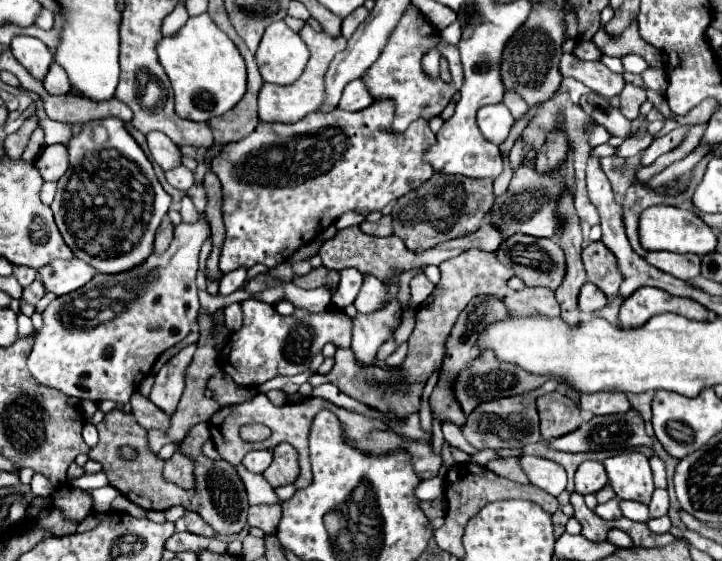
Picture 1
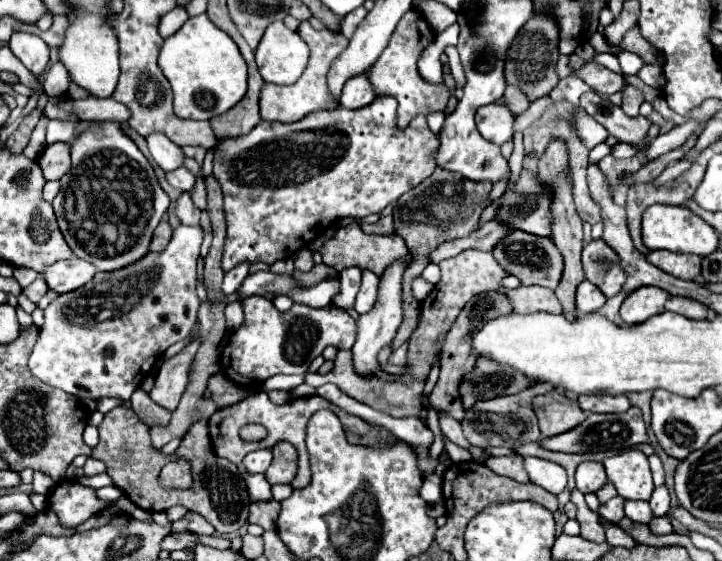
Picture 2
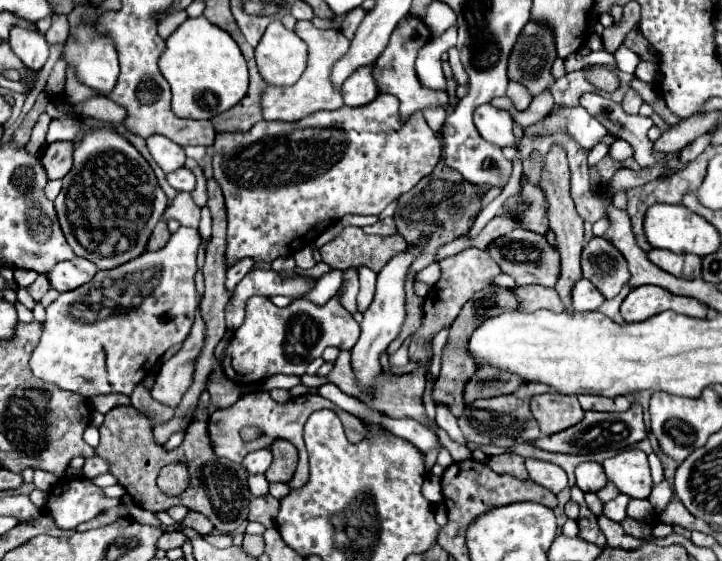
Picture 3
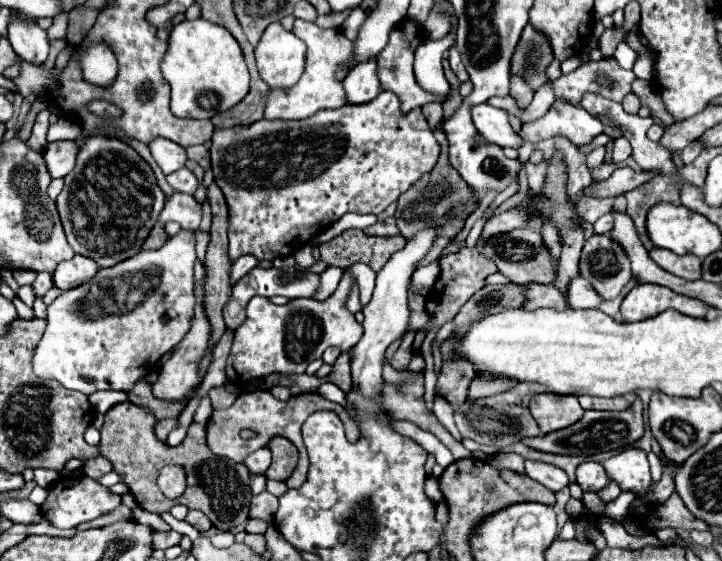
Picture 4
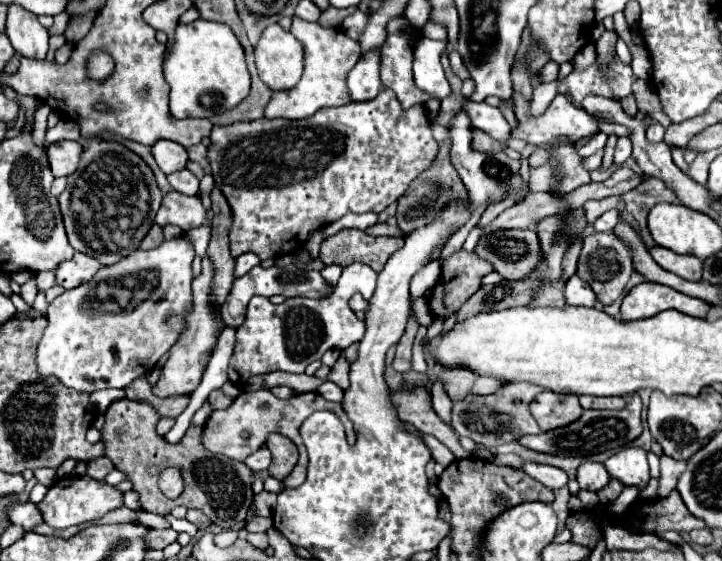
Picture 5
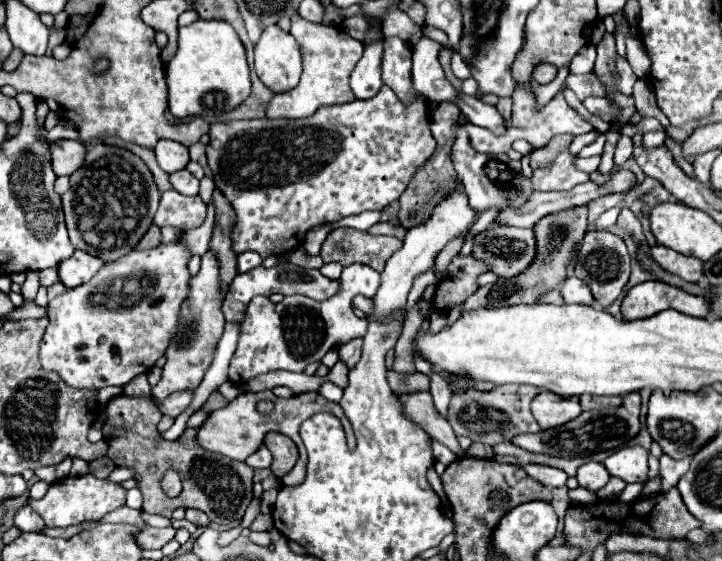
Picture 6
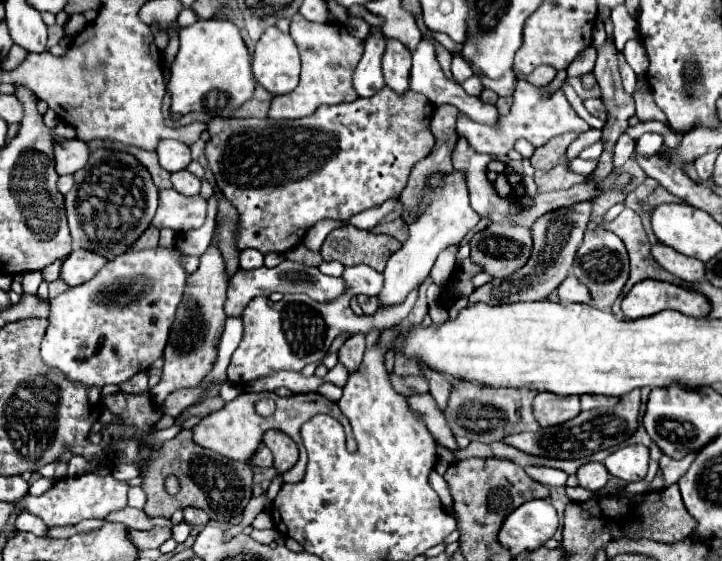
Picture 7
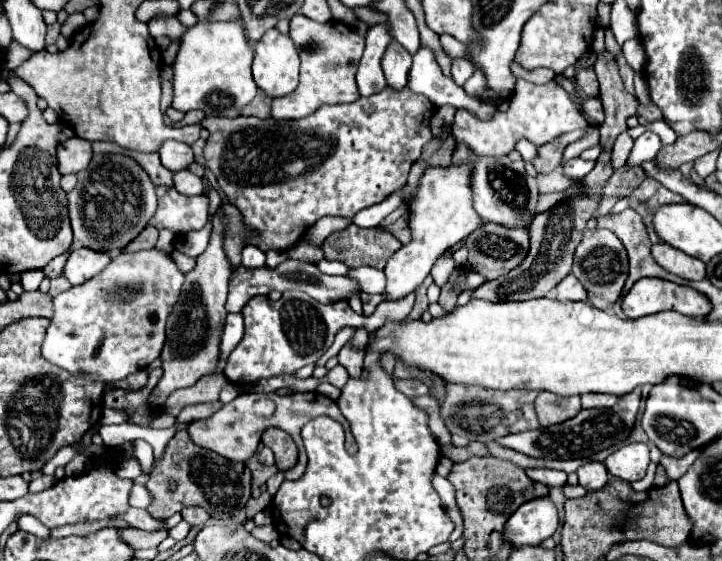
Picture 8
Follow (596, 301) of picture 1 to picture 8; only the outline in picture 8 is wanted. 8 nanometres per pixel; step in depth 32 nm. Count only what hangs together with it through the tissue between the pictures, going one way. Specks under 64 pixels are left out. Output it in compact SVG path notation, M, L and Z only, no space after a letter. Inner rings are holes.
M568 274L558 286L556 286L556 298L562 300L562 302L568 302L568 300L586 300L586 290L584 286L576 280L574 274Z

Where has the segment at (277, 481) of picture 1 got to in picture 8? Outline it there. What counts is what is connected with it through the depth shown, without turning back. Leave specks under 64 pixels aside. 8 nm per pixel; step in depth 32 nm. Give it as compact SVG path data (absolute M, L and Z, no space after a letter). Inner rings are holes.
M268 428L264 434L262 434L262 444L272 448L274 456L276 456L276 466L278 470L286 472L288 468L292 468L296 464L296 458L298 458L298 450L296 450L296 444L294 440L280 428Z

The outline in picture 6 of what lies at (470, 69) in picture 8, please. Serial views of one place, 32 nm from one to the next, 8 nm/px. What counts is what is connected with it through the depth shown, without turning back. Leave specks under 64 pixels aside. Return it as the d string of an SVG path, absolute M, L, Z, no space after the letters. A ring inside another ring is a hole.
M452 52L452 72L454 72L454 76L460 78L460 80L466 80L466 78L472 76L472 72L468 70L468 64L460 58L458 52Z

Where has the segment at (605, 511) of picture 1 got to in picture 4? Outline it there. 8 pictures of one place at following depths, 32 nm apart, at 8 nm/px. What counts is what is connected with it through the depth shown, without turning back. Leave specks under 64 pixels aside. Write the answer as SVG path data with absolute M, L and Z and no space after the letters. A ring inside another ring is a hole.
M622 492L614 502L606 504L606 516L610 516L612 520L624 520L628 514L628 506L636 500L636 494L632 492Z

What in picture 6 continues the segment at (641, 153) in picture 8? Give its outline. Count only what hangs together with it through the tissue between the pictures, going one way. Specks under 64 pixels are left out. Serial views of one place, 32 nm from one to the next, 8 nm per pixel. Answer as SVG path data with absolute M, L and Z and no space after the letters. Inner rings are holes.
M646 132L644 136L642 136L642 146L646 148L646 150L656 150L658 146L662 146L664 144L664 138L666 138L666 134L664 132Z

